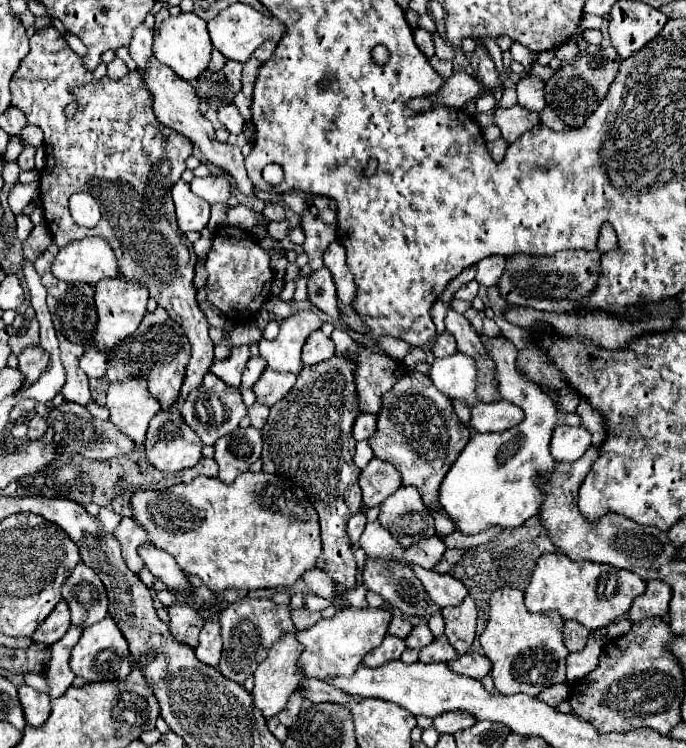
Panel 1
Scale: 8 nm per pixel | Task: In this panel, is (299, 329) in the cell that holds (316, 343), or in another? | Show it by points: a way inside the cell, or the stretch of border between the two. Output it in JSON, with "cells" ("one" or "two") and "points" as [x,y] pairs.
{"cells":"two","points":[[305,366],[304,362],[302,361],[303,346],[305,345],[307,338],[313,332],[316,332],[317,330],[321,329]]}

